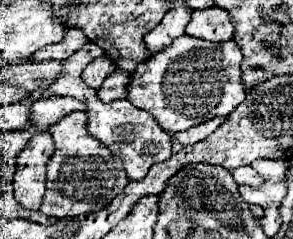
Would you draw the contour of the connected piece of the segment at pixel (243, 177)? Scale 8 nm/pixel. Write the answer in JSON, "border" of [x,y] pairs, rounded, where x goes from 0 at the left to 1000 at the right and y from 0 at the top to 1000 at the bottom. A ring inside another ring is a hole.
{"border":[[[816,695],[788,728],[816,778],[857,778],[857,787],[898,778],[898,745],[857,695]]]}

